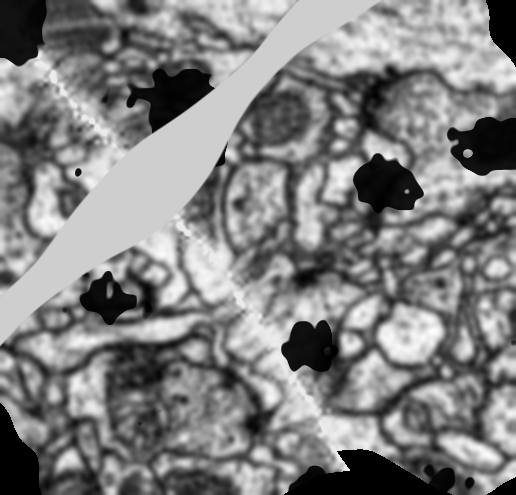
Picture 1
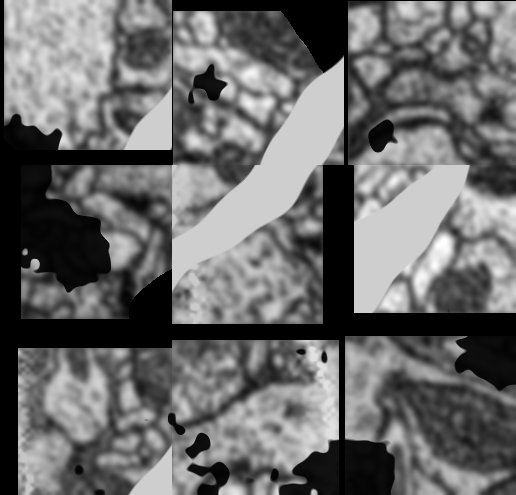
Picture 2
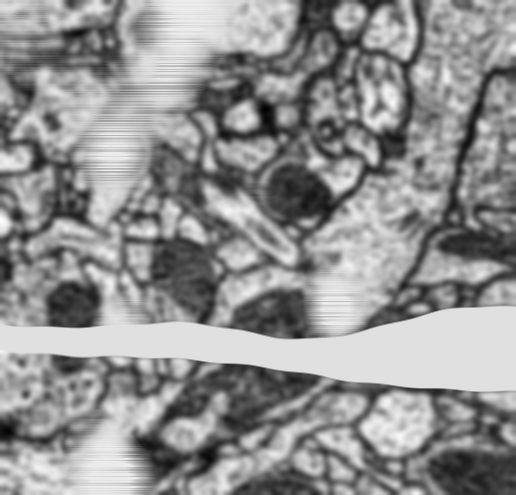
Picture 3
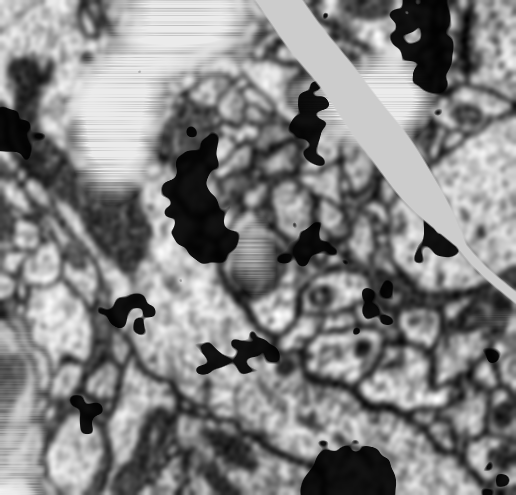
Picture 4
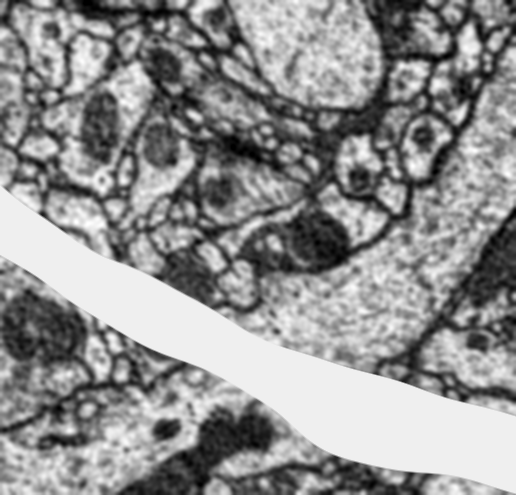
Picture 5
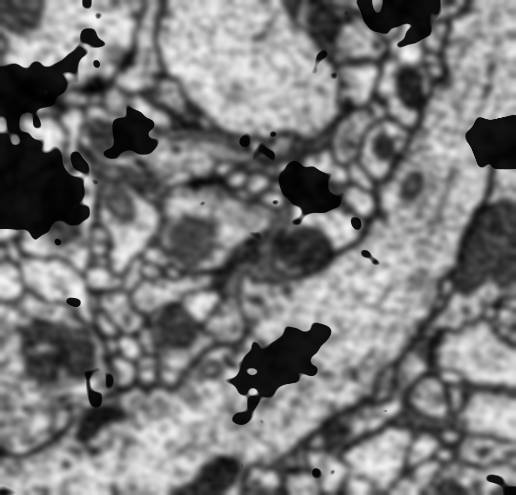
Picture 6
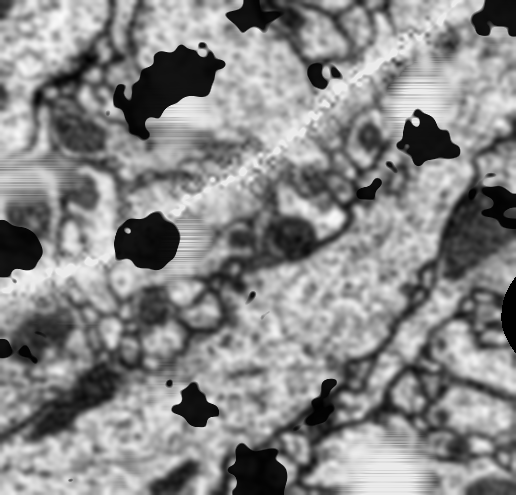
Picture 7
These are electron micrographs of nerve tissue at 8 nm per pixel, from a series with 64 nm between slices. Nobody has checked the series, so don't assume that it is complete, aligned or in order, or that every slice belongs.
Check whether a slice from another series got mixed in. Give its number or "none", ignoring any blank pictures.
1

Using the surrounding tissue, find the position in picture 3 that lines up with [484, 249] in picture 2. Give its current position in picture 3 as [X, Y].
[88, 396]

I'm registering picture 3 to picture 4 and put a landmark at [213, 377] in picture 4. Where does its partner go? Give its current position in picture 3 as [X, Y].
[409, 211]

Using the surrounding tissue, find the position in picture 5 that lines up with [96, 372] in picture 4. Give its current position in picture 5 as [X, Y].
[387, 475]

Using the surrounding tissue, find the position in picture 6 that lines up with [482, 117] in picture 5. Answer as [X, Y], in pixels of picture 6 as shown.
[435, 119]

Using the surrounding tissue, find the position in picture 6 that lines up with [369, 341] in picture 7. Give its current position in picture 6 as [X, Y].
[388, 350]

